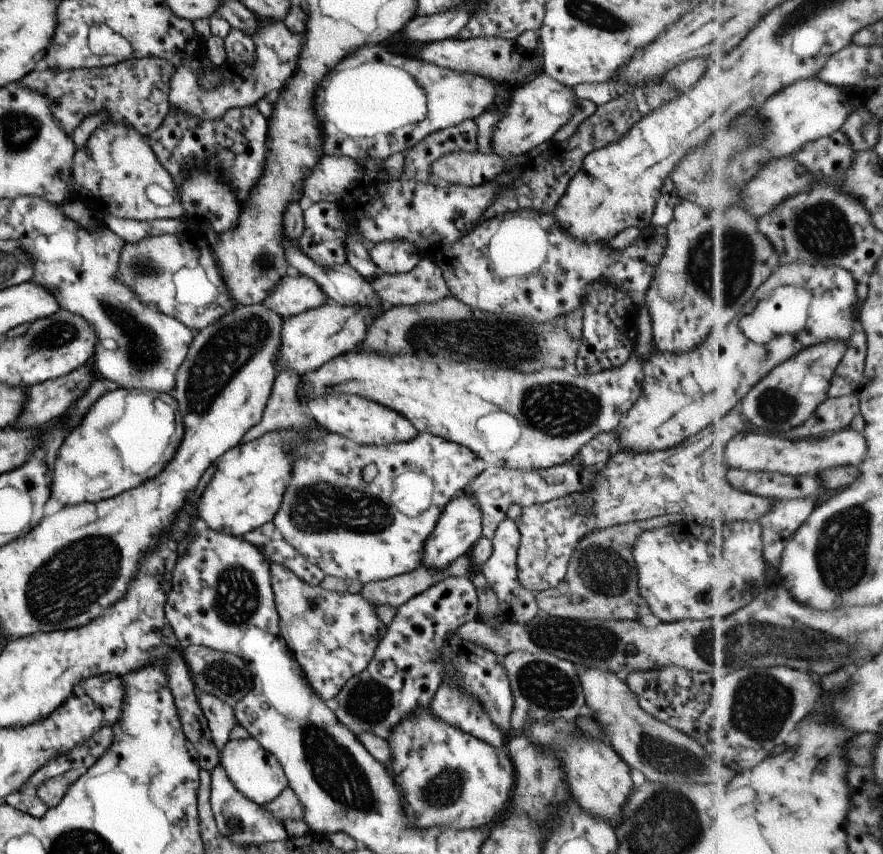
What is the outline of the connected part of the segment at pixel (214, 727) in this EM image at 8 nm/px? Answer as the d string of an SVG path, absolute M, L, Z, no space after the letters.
M206 692L198 693L197 699L202 714L206 718L206 724L210 728L214 745L221 753L225 744L231 739L230 732L232 732L232 728L238 724L234 708L226 704L224 700L220 700L220 698Z

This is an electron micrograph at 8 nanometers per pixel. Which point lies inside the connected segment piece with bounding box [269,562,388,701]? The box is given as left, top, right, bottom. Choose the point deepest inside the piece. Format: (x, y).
(334, 635)

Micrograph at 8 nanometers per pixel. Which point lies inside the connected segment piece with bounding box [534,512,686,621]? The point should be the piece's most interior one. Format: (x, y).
(602, 571)

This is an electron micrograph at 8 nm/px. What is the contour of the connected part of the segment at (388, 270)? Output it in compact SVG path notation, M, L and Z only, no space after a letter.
M385 242L369 247L369 253L383 274L406 274L410 272L425 256L418 252L418 248L404 242Z

